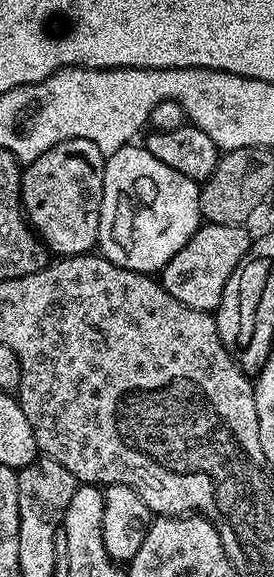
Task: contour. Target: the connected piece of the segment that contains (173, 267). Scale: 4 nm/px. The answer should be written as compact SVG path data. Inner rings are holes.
M216 222L200 225L189 244L185 244L185 248L181 248L181 252L177 252L177 256L173 256L173 260L169 260L169 264L165 264L161 271L165 292L189 308L208 312L218 310L225 284L229 284L229 276L233 276L237 264L241 264L253 241L253 234L247 228L243 224L230 226Z

